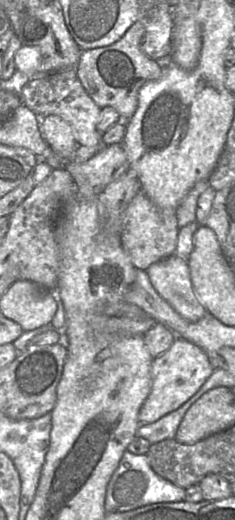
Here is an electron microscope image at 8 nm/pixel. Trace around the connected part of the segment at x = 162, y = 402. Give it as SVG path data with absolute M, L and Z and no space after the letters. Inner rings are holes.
M176 337L172 346L152 362L153 383L138 414L140 424L153 423L178 409L199 390L214 371L215 368L202 348L182 337Z

